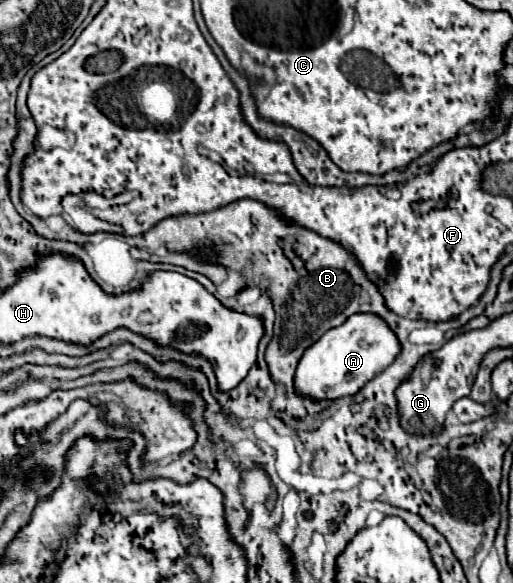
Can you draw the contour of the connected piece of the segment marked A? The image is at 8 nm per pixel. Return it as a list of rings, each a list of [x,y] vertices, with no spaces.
[[[354,313],[342,325],[328,329],[310,345],[296,369],[296,391],[312,399],[338,399],[354,395],[376,373],[386,369],[402,351],[400,339],[376,313]]]

